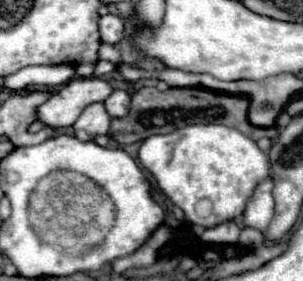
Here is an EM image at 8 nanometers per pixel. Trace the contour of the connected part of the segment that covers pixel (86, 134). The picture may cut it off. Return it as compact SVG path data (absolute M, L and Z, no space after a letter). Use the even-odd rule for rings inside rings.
M104 103L88 105L74 123L74 135L82 141L90 141L94 135L108 135L108 131L110 131L110 115L106 113Z

